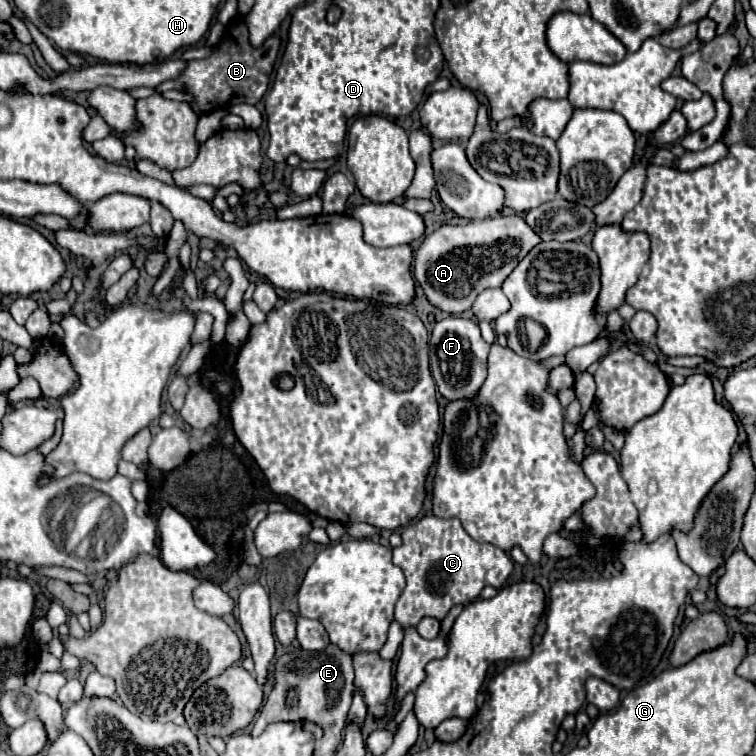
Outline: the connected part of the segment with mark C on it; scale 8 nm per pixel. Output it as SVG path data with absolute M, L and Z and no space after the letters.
M425 516L421 520L409 524L403 530L401 538L403 538L403 544L393 550L393 564L399 566L405 574L405 578L407 578L407 586L405 586L399 602L395 604L395 620L401 624L403 630L409 630L411 626L415 628L427 616L443 620L455 604L465 606L465 604L473 602L485 586L501 588L503 582L507 580L507 576L513 570L513 560L507 552L503 552L503 550L499 550L497 546L491 546L491 544L475 542L463 530L463 526L457 518L443 520L443 518L437 518L437 516Z

